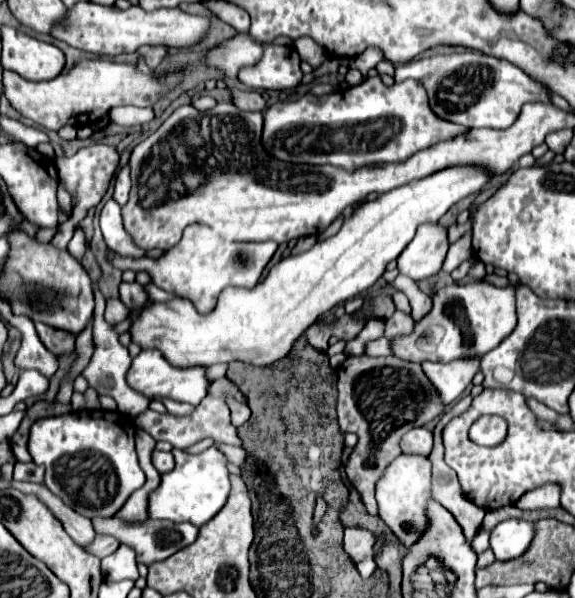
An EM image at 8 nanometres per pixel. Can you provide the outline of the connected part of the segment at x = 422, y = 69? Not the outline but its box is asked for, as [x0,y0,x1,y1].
[395,50,551,128]

